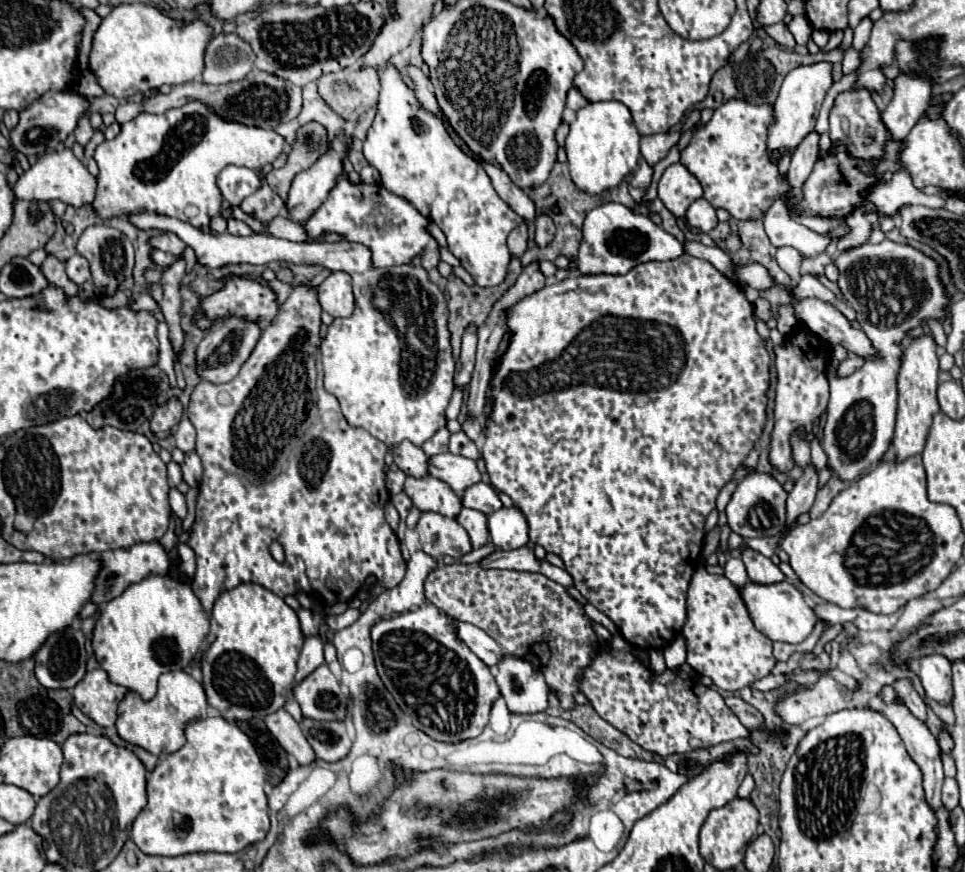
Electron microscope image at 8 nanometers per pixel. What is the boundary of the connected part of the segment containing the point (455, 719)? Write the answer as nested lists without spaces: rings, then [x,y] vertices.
[[[423,604],[413,612],[379,620],[371,628],[371,640],[373,640],[377,672],[383,684],[387,686],[387,690],[393,694],[395,702],[401,706],[401,710],[405,712],[405,716],[415,728],[423,730],[425,734],[441,742],[459,742],[481,734],[481,730],[489,722],[489,710],[495,698],[499,696],[499,688],[495,684],[489,666],[485,666],[457,638],[457,628],[445,612],[441,612],[433,604]]]

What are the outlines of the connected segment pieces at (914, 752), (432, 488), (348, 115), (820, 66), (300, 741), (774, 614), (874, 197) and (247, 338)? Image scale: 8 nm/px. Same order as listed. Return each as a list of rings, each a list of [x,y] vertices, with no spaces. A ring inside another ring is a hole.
[[[883,686],[881,688],[881,692],[879,692],[879,698],[881,698],[881,702],[883,702],[883,714],[891,720],[891,724],[897,728],[897,732],[899,732],[899,736],[901,736],[901,740],[903,740],[903,744],[905,744],[905,748],[907,748],[907,752],[911,754],[911,758],[919,764],[919,768],[923,770],[923,788],[925,788],[925,796],[927,796],[927,802],[929,802],[929,806],[933,808],[933,810],[937,810],[939,806],[941,806],[941,786],[943,786],[943,766],[941,766],[941,750],[939,750],[939,746],[937,746],[937,740],[935,740],[935,736],[929,732],[929,728],[927,728],[927,724],[925,722],[921,722],[921,720],[917,720],[911,712],[909,712],[909,708],[899,700],[899,696],[897,696],[897,692],[893,690],[893,686]]]
[[[407,476],[405,494],[421,512],[439,512],[443,516],[455,518],[461,510],[461,496],[457,496],[449,486],[445,486],[445,482],[433,476]]]
[[[347,68],[347,72],[327,74],[319,80],[321,96],[327,100],[327,104],[345,120],[359,122],[359,116],[365,112],[365,108],[373,106],[379,100],[379,78],[375,68]]]
[[[815,62],[809,66],[793,68],[785,76],[785,82],[781,84],[779,96],[775,100],[775,124],[771,126],[769,140],[767,140],[767,146],[771,150],[773,160],[779,160],[785,150],[793,152],[799,146],[799,142],[815,128],[823,98],[833,84],[831,70],[833,70],[831,62]]]
[[[283,708],[269,714],[269,718],[263,718],[269,732],[277,738],[277,742],[285,748],[285,752],[293,754],[295,760],[299,764],[309,764],[315,760],[315,752],[309,746],[307,738],[303,736],[299,724],[291,718],[291,714],[287,714]]]
[[[747,582],[741,590],[743,602],[751,614],[751,620],[759,632],[763,632],[773,642],[789,642],[799,644],[803,642],[813,626],[815,626],[815,614],[803,600],[803,594],[789,582],[775,582],[775,584],[755,584]]]
[[[897,170],[889,184],[877,184],[867,196],[883,216],[895,216],[905,204],[921,204],[927,208],[941,208],[941,196],[927,196],[913,186],[905,170]]]
[[[229,318],[229,320],[221,322],[197,346],[197,352],[195,352],[197,366],[195,368],[197,368],[197,374],[201,376],[201,380],[217,382],[217,384],[225,384],[225,382],[233,380],[237,376],[237,372],[241,370],[241,366],[245,364],[245,360],[251,356],[259,336],[261,336],[261,328],[255,322],[247,322],[247,320],[239,320],[239,318]]]

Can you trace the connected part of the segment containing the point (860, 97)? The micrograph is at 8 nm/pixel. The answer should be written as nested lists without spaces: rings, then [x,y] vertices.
[[[847,90],[835,98],[829,114],[829,134],[833,144],[845,144],[853,156],[861,156],[871,162],[879,162],[885,146],[885,124],[881,122],[881,112],[877,110],[869,90]]]

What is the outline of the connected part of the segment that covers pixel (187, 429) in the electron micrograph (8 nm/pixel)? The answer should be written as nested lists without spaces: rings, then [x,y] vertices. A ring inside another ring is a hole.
[[[187,416],[181,418],[181,422],[175,428],[175,444],[177,448],[181,448],[183,452],[191,452],[195,450],[195,428],[189,422]]]

